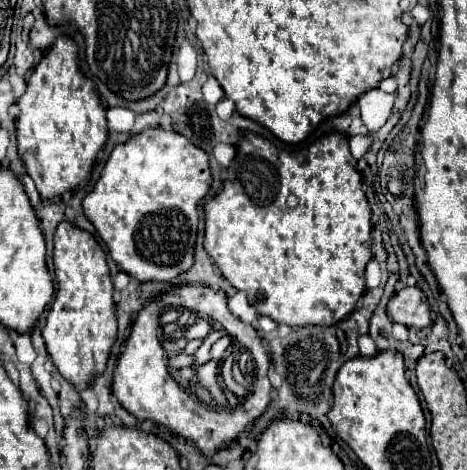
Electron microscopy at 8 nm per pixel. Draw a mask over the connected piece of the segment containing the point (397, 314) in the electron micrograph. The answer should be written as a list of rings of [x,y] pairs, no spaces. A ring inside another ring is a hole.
[[[403,287],[397,291],[387,305],[387,315],[395,323],[403,323],[407,327],[421,329],[431,323],[431,307],[419,287]]]

